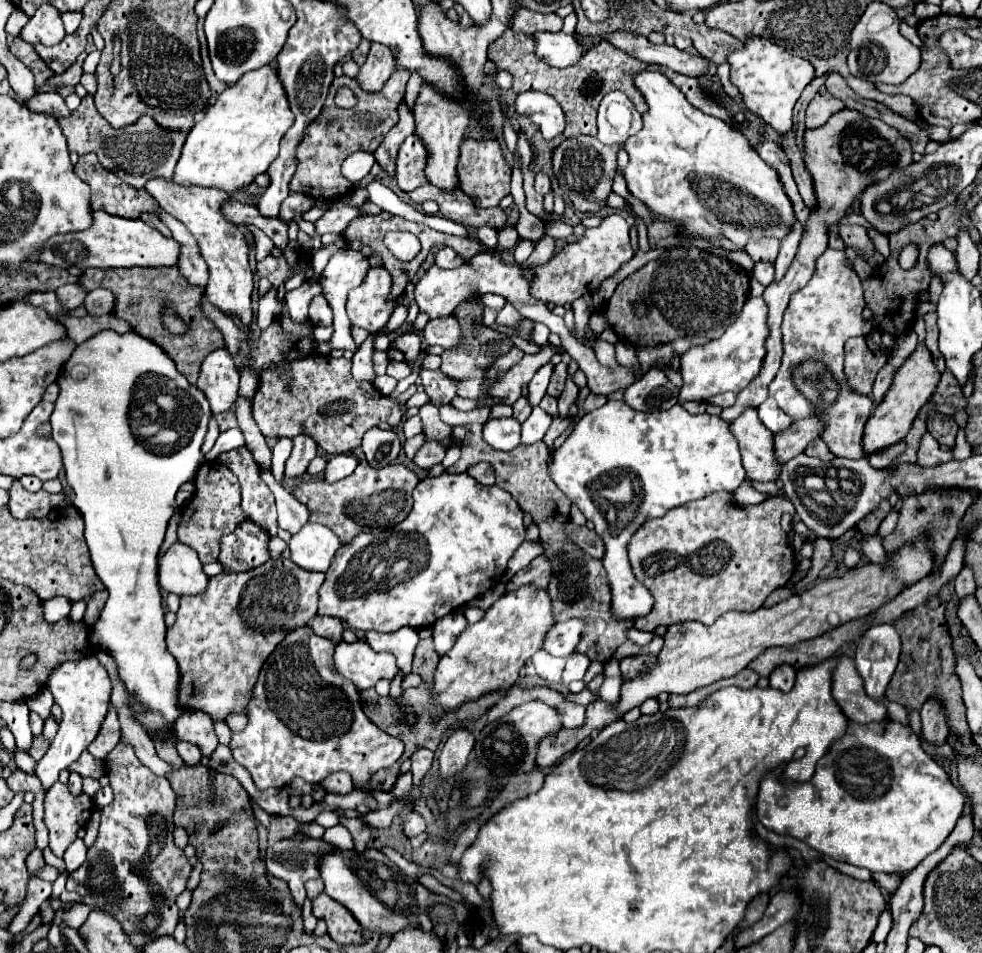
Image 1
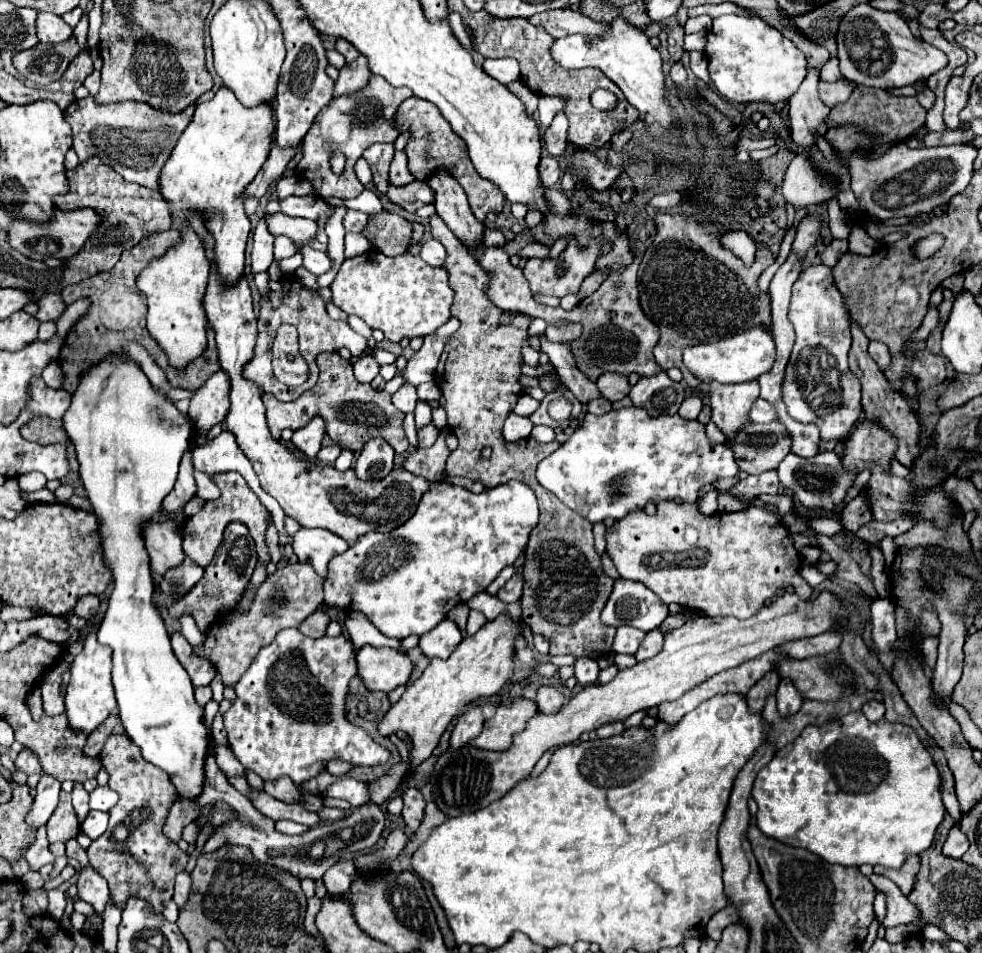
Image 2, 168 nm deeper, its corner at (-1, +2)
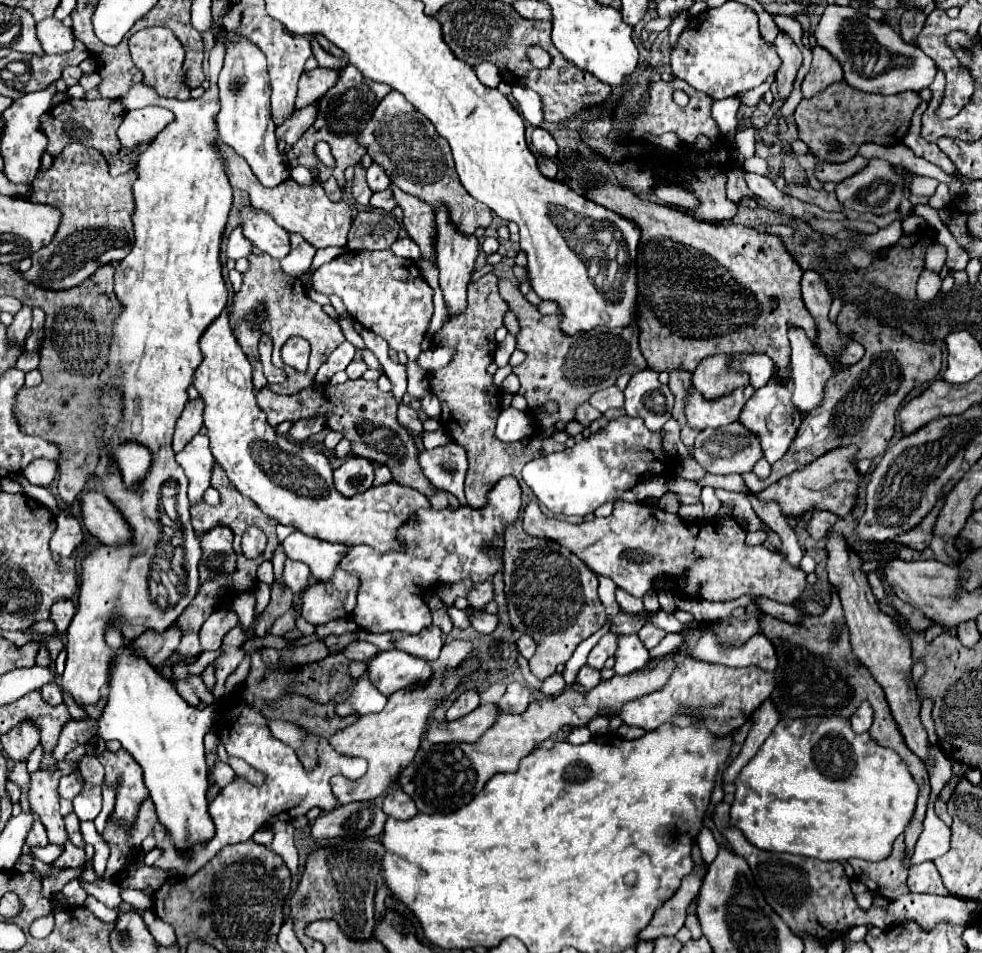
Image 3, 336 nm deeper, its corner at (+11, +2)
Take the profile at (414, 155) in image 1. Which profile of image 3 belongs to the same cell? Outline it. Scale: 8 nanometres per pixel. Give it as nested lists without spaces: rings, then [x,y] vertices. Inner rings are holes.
[[[371,164],[369,170],[367,170],[367,186],[373,190],[373,192],[379,192],[379,190],[385,190],[389,186],[391,178],[385,174],[385,170],[377,164]]]

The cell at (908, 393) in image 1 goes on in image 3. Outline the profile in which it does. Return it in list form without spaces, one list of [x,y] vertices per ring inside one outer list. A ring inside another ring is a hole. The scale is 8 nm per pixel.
[[[853,446],[831,450],[829,454],[823,454],[821,458],[817,458],[815,462],[805,466],[803,470],[781,478],[779,482],[771,484],[763,492],[757,492],[757,498],[765,504],[777,502],[781,508],[781,514],[785,518],[801,518],[803,514],[807,514],[811,510],[827,510],[837,516],[847,516],[847,514],[851,514],[851,510],[855,506],[857,488],[861,484],[861,476],[855,470],[855,464],[851,460],[853,454],[855,454]]]

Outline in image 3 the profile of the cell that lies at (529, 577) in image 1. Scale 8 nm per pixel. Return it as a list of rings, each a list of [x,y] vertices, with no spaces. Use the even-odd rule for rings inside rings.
[[[491,582],[473,584],[473,588],[467,594],[467,602],[475,610],[481,610],[489,600],[493,600],[493,586],[491,586]]]

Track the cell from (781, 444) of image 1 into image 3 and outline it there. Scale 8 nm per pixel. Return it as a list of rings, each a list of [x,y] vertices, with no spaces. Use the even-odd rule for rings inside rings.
[[[733,422],[729,426],[721,426],[721,428],[715,428],[715,430],[709,428],[709,430],[699,432],[697,438],[695,438],[695,444],[693,444],[693,458],[709,474],[721,474],[721,476],[745,474],[761,458],[761,446],[759,446],[757,436],[751,430],[747,430],[739,422]]]

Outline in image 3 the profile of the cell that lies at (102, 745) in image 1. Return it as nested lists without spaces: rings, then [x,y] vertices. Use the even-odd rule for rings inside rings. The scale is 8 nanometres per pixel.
[[[69,720],[65,730],[61,730],[61,740],[57,742],[57,750],[53,750],[53,758],[63,760],[75,746],[87,744],[97,734],[95,720]]]

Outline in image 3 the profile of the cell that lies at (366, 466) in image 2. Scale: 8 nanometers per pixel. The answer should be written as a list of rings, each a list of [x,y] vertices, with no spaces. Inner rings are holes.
[[[349,456],[345,460],[345,464],[341,464],[335,472],[333,472],[333,484],[337,488],[337,492],[341,492],[343,496],[351,498],[355,494],[361,494],[365,490],[371,488],[373,484],[373,464],[365,458],[359,456]]]

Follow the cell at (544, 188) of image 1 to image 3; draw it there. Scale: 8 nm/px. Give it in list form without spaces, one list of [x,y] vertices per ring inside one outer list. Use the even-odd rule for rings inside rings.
[[[537,154],[537,164],[539,164],[539,170],[541,170],[543,176],[555,178],[555,174],[557,174],[557,164],[555,164],[551,158],[545,158],[545,156]]]

